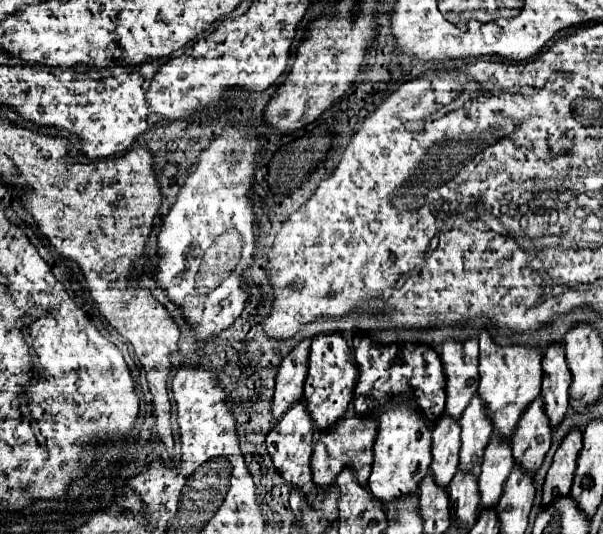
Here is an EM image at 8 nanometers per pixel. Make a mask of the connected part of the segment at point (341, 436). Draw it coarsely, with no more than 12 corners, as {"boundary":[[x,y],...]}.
{"boundary":[[348,413],[320,433],[312,477],[322,491],[352,467],[366,487],[376,419]]}

